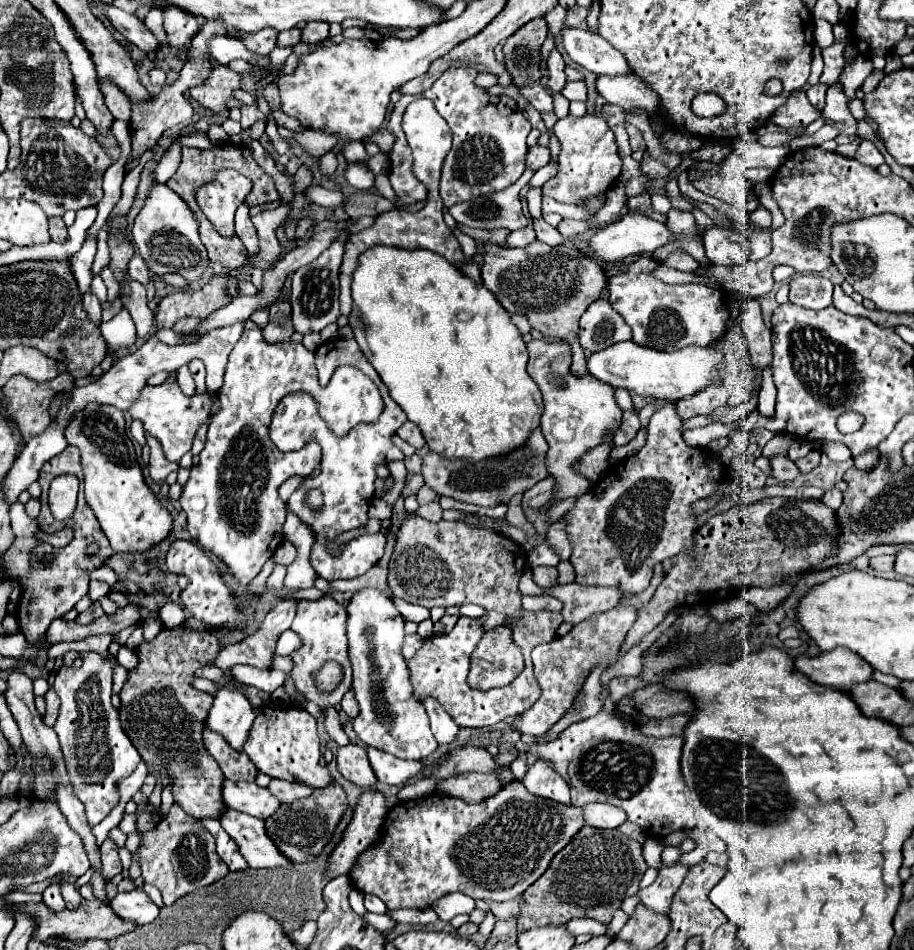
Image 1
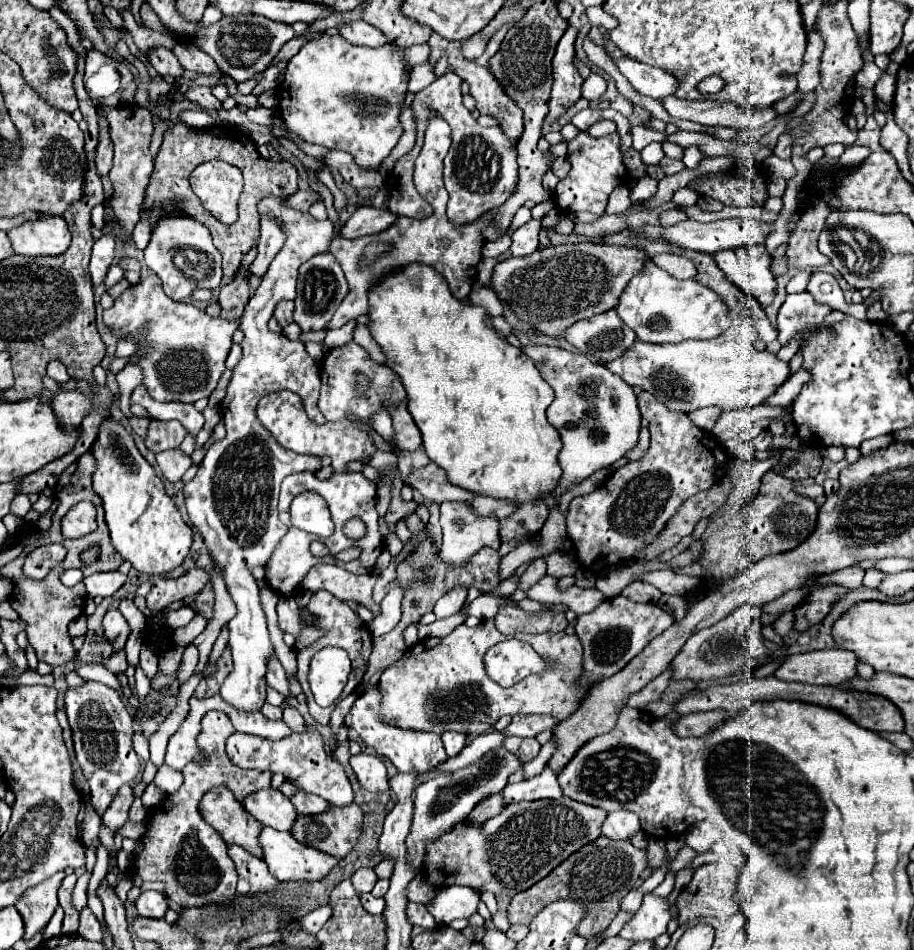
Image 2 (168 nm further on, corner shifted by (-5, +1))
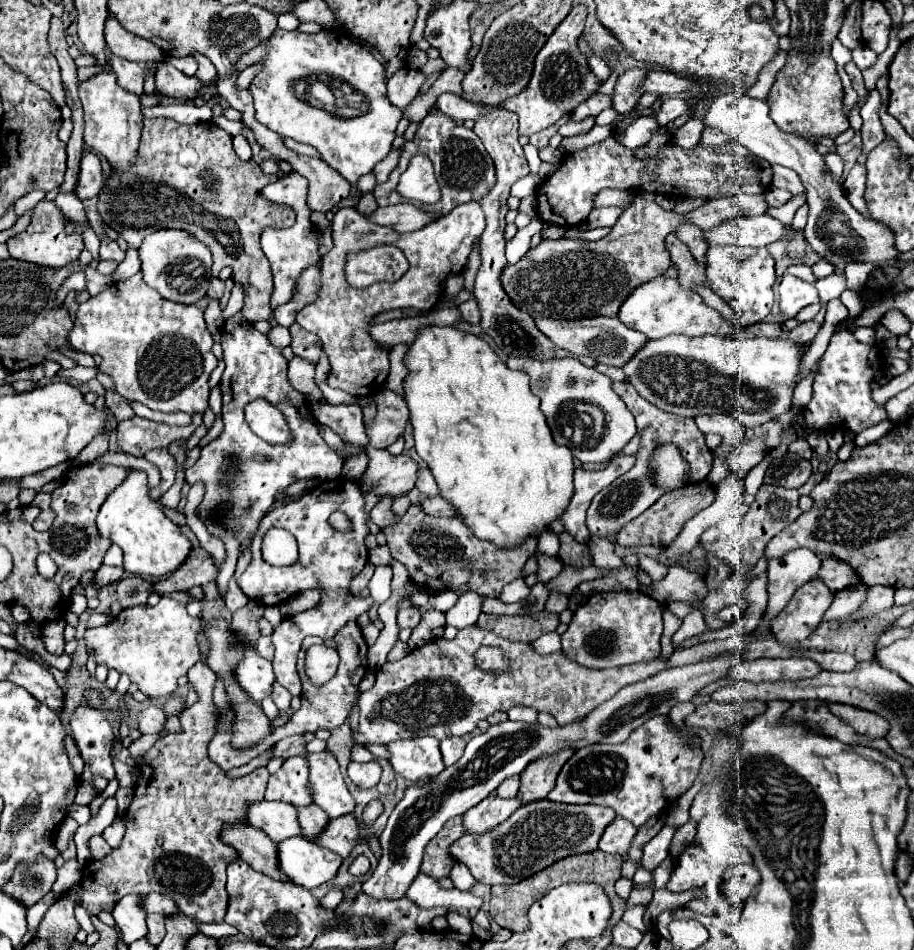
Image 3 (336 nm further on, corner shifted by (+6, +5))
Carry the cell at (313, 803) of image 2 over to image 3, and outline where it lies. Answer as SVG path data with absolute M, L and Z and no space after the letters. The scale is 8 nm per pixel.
M309 804L307 808L297 808L297 816L301 822L303 834L307 838L317 836L325 828L325 824L329 822L329 816L317 804Z

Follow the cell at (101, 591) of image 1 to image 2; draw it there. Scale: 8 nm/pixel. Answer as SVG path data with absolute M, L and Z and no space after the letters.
M120 572L92 574L92 576L84 578L88 598L108 598L108 596L112 596L124 582L126 582L126 576L120 574Z

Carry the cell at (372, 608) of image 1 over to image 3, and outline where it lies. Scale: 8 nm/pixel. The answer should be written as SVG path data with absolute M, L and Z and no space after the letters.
M431 736L395 740L385 744L385 748L395 774L401 774L411 782L427 782L445 768L439 752L439 740Z

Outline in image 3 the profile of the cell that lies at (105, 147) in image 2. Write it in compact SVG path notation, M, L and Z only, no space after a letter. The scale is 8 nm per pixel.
M85 152L83 160L81 160L81 172L79 172L79 184L77 184L77 198L85 200L91 196L97 196L101 192L99 184L99 176L101 176L101 158L93 152Z

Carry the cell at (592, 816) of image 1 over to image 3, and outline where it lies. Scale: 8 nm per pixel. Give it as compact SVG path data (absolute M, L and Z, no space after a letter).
M617 816L603 830L603 836L599 840L599 848L603 852L609 852L609 854L625 854L629 850L629 844L631 844L635 834L637 834L637 828L631 822L627 822L621 816Z

